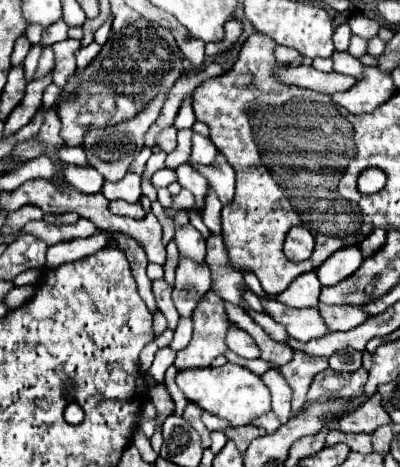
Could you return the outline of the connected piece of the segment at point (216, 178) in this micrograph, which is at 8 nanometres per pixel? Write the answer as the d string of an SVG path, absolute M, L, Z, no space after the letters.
M221 153L217 155L213 165L195 165L195 169L207 177L207 181L211 183L219 201L223 201L227 205L231 201L231 197L235 197L235 171L231 169L231 165L227 163L227 159Z

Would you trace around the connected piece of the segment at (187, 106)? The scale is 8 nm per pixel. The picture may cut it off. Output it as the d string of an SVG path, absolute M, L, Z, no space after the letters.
M187 95L183 99L183 105L179 107L179 113L175 117L175 127L177 129L191 129L193 123L195 123L195 113L193 113L193 97Z

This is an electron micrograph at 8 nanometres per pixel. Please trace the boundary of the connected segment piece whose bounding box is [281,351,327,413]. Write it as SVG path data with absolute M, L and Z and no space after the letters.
M295 351L293 361L281 367L283 377L287 379L289 387L293 389L293 411L295 413L303 407L313 377L317 373L321 373L323 369L327 369L327 359L309 357L309 355L301 353L301 351Z

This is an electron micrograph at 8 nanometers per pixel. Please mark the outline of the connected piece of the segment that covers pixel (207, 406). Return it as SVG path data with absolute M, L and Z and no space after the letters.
M225 363L223 367L205 367L205 369L187 369L179 371L177 385L189 397L191 403L199 405L203 411L217 415L229 423L229 427L245 427L253 419L271 411L271 395L267 385L259 375L249 369L233 363Z

